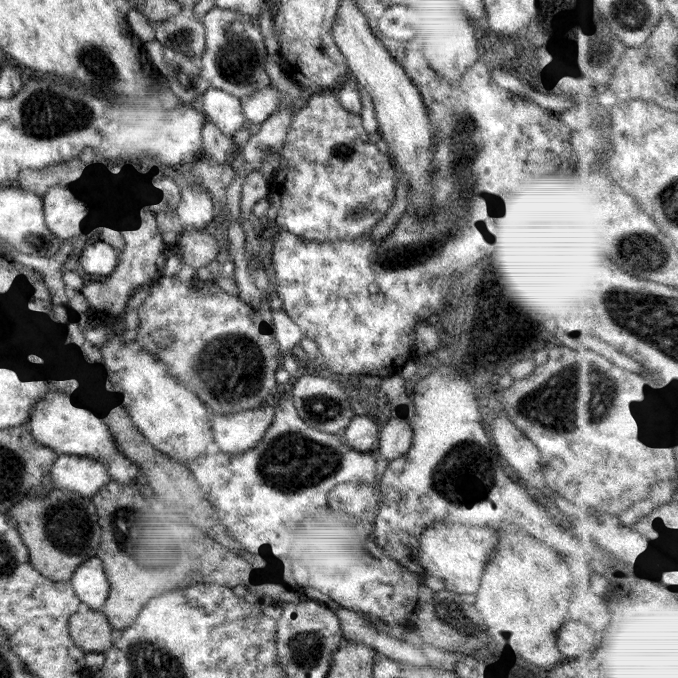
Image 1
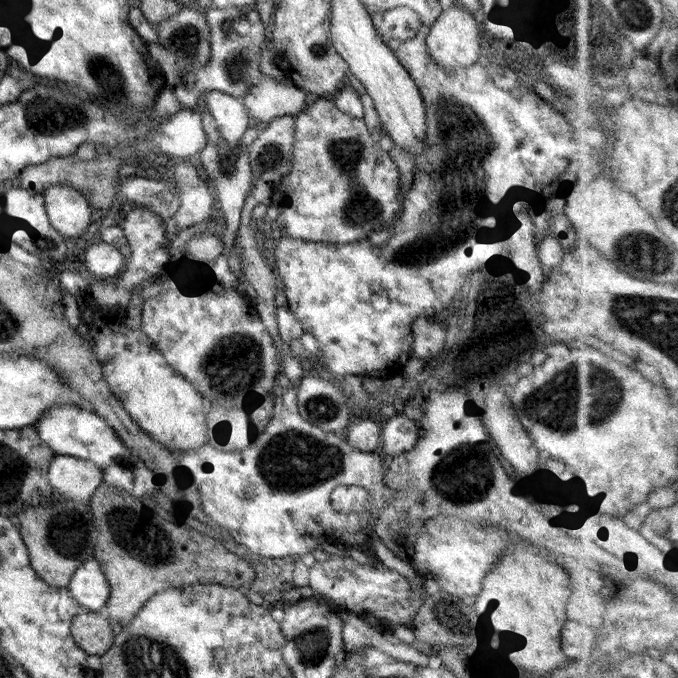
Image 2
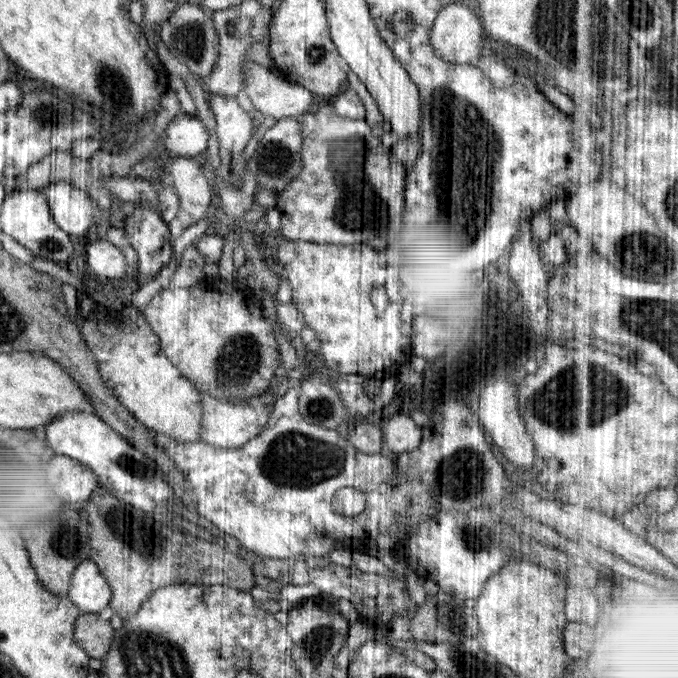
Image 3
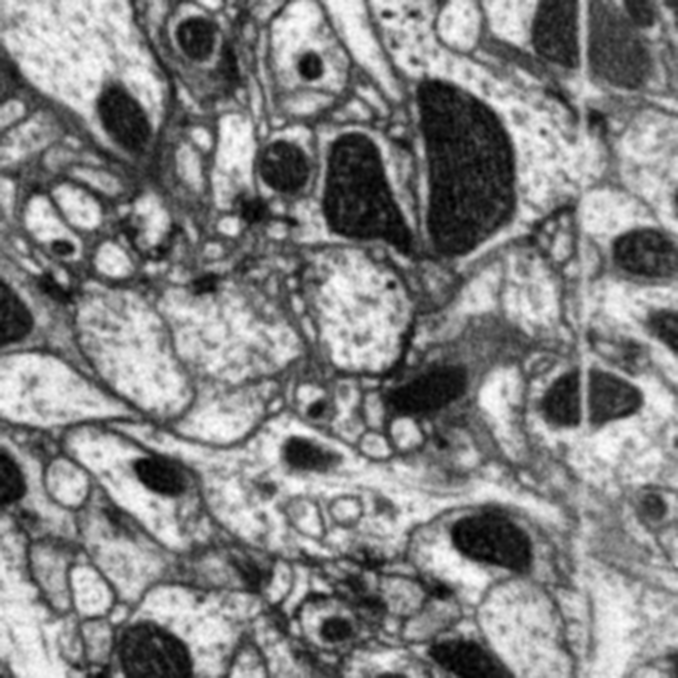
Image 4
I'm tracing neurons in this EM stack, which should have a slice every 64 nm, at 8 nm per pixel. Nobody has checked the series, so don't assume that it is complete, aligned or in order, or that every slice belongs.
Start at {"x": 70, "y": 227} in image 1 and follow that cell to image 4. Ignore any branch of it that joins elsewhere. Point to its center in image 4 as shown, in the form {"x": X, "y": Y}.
{"x": 84, "y": 210}

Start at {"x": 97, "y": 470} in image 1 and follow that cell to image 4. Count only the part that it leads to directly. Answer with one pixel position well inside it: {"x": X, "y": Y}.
{"x": 68, "y": 484}

